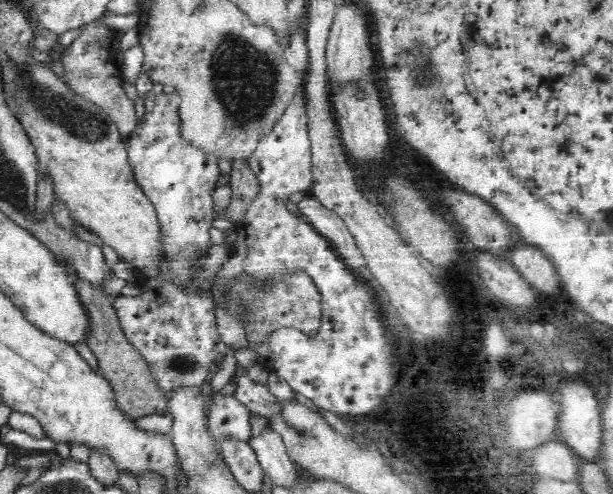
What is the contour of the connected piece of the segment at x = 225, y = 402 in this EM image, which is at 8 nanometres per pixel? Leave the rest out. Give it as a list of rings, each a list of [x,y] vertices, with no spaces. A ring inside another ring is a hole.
[[[218,390],[218,391],[216,391],[216,393],[214,393],[214,395],[212,395],[212,397],[210,397],[208,428],[210,428],[210,434],[212,434],[212,436],[214,436],[214,438],[216,438],[216,442],[218,442],[218,449],[220,449],[219,441],[222,438],[225,438],[226,436],[236,436],[238,438],[242,438],[242,440],[244,440],[244,442],[247,441],[247,439],[249,438],[250,430],[251,430],[250,429],[250,422],[249,422],[249,413],[250,413],[250,410],[242,402],[240,402],[240,400],[236,399],[236,396],[234,396],[234,395],[222,395],[222,393],[220,393],[220,390]]]

